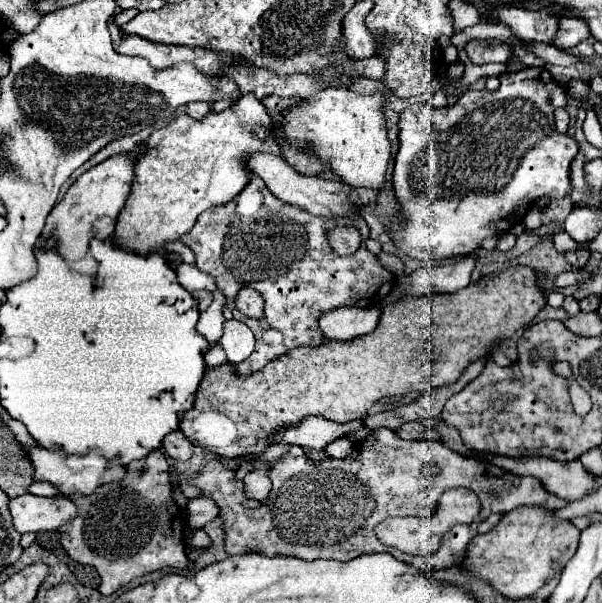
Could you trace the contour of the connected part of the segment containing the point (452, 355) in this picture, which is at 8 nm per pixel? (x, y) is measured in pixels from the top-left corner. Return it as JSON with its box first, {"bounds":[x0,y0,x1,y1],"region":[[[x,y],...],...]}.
{"bounds":[185,265,545,459],"region":[[[521,265],[509,267],[501,273],[481,277],[477,283],[471,283],[451,295],[437,293],[431,297],[411,297],[411,295],[405,299],[401,297],[401,301],[395,301],[383,307],[385,313],[381,315],[377,329],[369,335],[355,337],[351,341],[325,341],[319,347],[291,349],[279,359],[267,363],[261,371],[247,375],[247,377],[235,375],[229,363],[219,365],[219,367],[205,367],[203,379],[195,395],[195,405],[191,411],[185,413],[185,419],[187,417],[195,419],[203,411],[223,409],[223,413],[237,427],[237,439],[231,443],[235,453],[227,457],[237,459],[245,455],[261,455],[269,447],[271,437],[277,431],[297,425],[297,421],[303,421],[309,415],[321,415],[337,423],[349,423],[349,421],[365,417],[367,411],[381,399],[391,399],[391,397],[399,397],[399,395],[407,395],[411,392],[422,393],[429,391],[431,387],[435,389],[441,385],[455,383],[461,371],[471,361],[491,351],[493,339],[497,337],[509,339],[517,329],[521,329],[523,325],[529,325],[531,319],[543,307],[545,307],[545,295],[541,293],[541,287],[537,283],[533,269],[521,267]]]}

